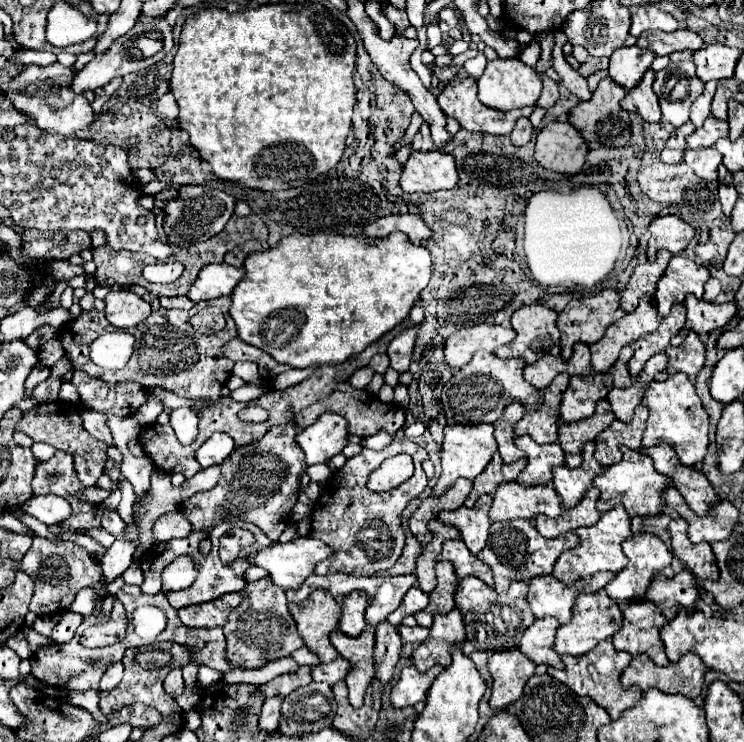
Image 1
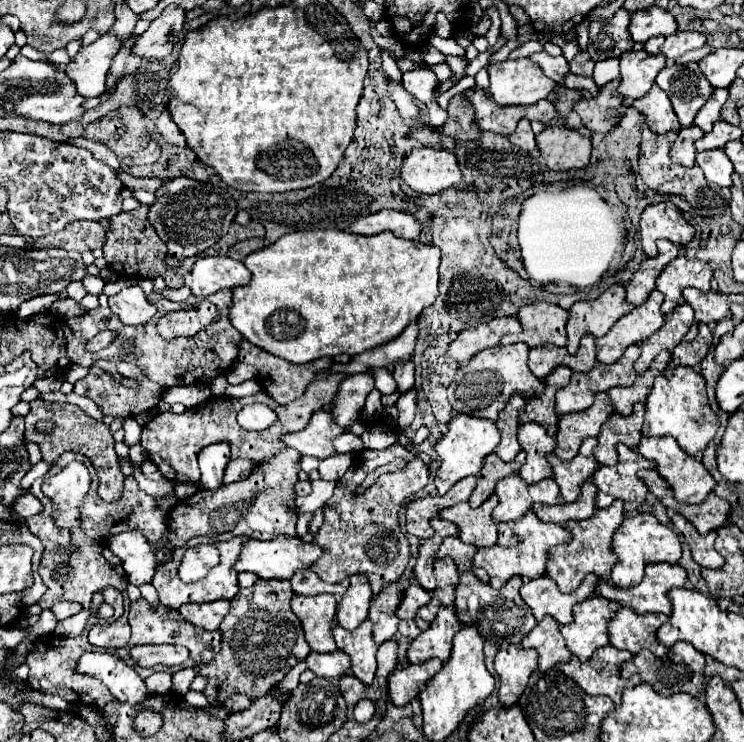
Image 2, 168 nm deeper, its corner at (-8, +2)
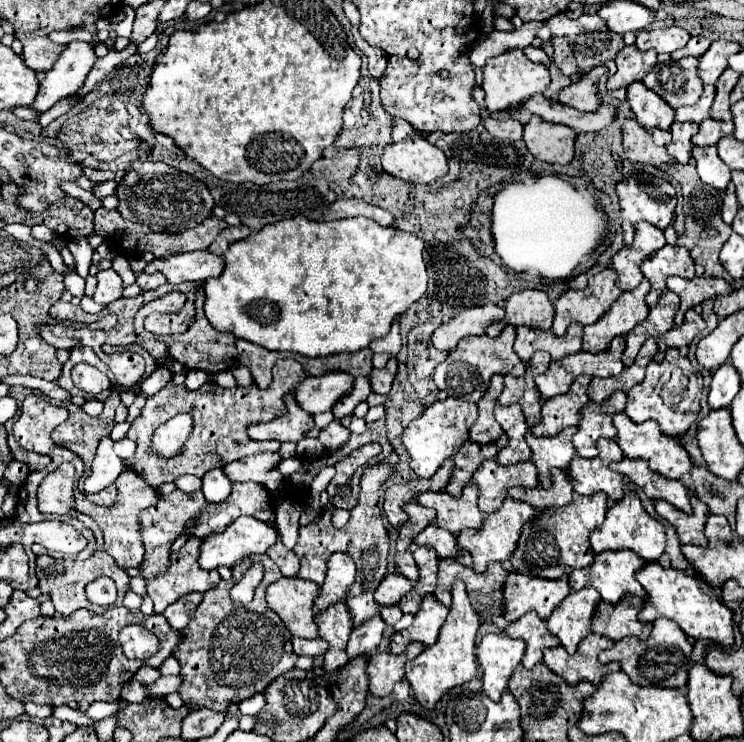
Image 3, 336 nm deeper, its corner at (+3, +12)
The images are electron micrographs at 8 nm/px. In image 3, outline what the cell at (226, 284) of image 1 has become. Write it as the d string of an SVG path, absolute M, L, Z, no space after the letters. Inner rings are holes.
M187 252L175 254L165 260L153 260L145 266L145 272L163 272L169 284L183 284L195 280L207 280L221 276L225 268L225 260L221 256L205 252Z

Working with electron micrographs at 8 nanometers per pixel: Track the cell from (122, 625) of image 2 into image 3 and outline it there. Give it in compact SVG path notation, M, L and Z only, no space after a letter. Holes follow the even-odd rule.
M95 524L95 536L97 536L97 548L95 548L95 552L93 552L93 556L89 560L79 562L79 560L57 560L57 558L49 558L49 556L37 556L39 590L41 590L41 594L45 594L45 596L51 598L51 602L55 604L55 610L59 614L63 614L63 616L69 616L69 614L73 614L79 608L89 608L89 602L85 600L85 586L91 580L95 580L97 576L109 576L109 578L113 578L115 584L117 584L117 594L119 596L117 596L117 601L114 605L107 607L91 606L89 610L93 614L105 614L109 608L122 606L123 596L129 590L129 576L127 576L127 572L123 568L119 568L115 564L115 560L109 554L105 554L105 550L101 548L101 538L99 538L99 532L97 532L97 524Z

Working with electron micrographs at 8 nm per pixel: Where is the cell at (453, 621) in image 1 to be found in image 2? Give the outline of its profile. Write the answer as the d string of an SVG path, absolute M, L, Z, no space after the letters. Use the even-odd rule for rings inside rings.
M440 606L436 618L430 622L430 628L424 630L418 638L412 640L406 650L406 658L410 664L426 662L428 658L440 658L446 662L452 650L452 638L462 628L460 620L452 606Z

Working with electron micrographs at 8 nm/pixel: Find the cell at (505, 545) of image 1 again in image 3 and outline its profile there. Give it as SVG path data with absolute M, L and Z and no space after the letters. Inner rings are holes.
M507 498L497 512L485 516L481 530L461 530L457 536L457 544L473 556L473 570L485 572L489 562L503 562L513 556L513 552L517 550L517 542L519 542L523 524L527 524L533 518L535 518L533 506L519 502L519 500L513 500L513 498Z

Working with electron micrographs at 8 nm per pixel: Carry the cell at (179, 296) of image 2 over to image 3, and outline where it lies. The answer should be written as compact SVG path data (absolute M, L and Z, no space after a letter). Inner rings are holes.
M141 272L141 274L137 274L137 284L143 290L155 290L155 288L167 284L167 280L165 280L165 276L161 276L161 272L153 272L153 274Z

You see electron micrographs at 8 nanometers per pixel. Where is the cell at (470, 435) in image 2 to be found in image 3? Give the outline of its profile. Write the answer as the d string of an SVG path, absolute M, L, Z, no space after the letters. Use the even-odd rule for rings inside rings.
M445 398L429 406L421 418L413 420L403 434L403 444L411 456L411 468L419 478L431 478L437 468L447 460L453 458L459 448L469 440L469 428L477 420L477 404L469 404L457 398Z

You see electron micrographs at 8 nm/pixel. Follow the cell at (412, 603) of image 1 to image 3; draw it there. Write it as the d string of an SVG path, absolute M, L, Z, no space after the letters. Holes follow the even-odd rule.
M387 574L385 580L375 590L375 600L379 606L393 606L397 604L405 594L413 590L413 582L405 580L403 574Z

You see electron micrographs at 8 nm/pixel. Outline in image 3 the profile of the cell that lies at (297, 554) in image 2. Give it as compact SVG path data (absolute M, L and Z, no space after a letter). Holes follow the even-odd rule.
M249 516L237 518L225 532L213 534L201 544L201 568L235 566L253 554L265 554L277 542L277 530Z

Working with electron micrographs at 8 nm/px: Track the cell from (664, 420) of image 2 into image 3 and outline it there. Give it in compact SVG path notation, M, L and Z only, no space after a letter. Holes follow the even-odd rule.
M669 350L669 354L667 354L667 358L665 358L663 364L651 362L651 364L647 366L647 376L645 376L645 380L643 380L641 384L633 386L633 388L627 392L627 406L625 406L625 414L627 414L633 422L641 424L641 422L645 422L645 420L655 420L655 422L661 426L663 434L667 434L667 436L671 436L671 438L681 438L681 436L689 430L689 426L697 420L697 410L677 410L673 404L663 402L663 396L661 396L663 382L665 382L663 374L669 372L671 366L675 366L675 360L677 360L677 358L679 358L679 356L677 356L677 350Z

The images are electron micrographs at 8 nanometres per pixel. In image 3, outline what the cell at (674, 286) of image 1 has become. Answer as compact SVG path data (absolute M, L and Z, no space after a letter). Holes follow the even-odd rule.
M663 246L653 256L647 256L641 264L645 278L651 282L651 290L647 294L647 306L653 306L659 296L667 290L665 280L669 276L695 278L695 262L687 248L681 246Z

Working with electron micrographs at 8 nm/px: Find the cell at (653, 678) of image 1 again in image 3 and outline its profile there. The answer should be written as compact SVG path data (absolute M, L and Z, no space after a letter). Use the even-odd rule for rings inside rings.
M657 620L657 624L653 624L653 632L647 640L639 640L639 638L627 638L627 640L619 640L615 642L615 646L611 650L601 652L599 660L601 664L609 664L609 662L619 662L623 672L639 686L667 686L667 688L681 688L687 684L687 674L691 668L691 642L687 640L685 632L681 632L681 628L677 628L677 624L673 624L673 620Z

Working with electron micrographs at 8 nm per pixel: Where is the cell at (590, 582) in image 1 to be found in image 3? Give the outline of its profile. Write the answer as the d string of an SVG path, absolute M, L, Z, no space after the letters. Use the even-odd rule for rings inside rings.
M511 572L505 580L505 612L507 620L517 620L525 612L535 610L543 620L551 616L553 608L571 592L569 576L557 580L545 580L537 576L525 576Z

